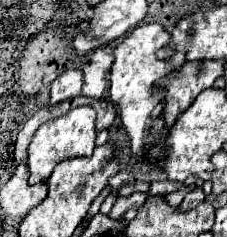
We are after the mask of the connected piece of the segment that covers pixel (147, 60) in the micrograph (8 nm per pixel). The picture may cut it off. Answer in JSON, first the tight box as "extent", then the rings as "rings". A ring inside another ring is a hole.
{"extent":[109,23,185,190],"rings":[[[143,23],[137,25],[135,29],[131,29],[123,41],[117,45],[117,49],[113,51],[115,61],[111,65],[111,77],[109,77],[109,99],[113,105],[119,107],[119,115],[123,121],[123,127],[127,131],[130,139],[131,160],[129,165],[119,171],[118,174],[109,179],[109,185],[113,190],[117,190],[121,185],[126,185],[129,181],[130,173],[136,163],[143,155],[143,141],[145,141],[145,131],[149,125],[151,115],[155,113],[155,107],[163,101],[163,93],[153,89],[153,83],[161,77],[171,75],[173,71],[177,71],[183,63],[185,63],[185,55],[183,53],[175,53],[171,59],[167,61],[159,61],[155,57],[157,49],[165,47],[171,41],[171,35],[159,25],[159,23]]]}

